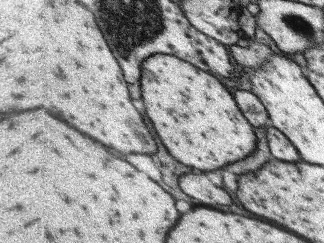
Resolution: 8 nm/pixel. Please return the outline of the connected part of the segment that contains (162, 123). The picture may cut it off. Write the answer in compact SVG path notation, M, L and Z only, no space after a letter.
M154 55L148 59L148 63L144 63L144 101L148 107L148 117L154 121L154 127L160 131L160 137L164 139L170 153L190 167L216 171L250 157L258 149L260 139L254 131L254 125L242 113L230 89L212 73L198 69L176 55Z

